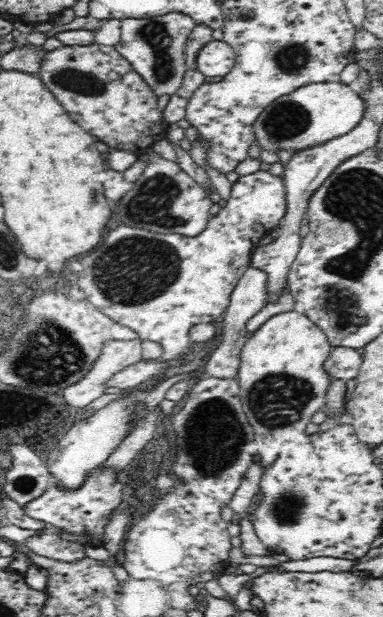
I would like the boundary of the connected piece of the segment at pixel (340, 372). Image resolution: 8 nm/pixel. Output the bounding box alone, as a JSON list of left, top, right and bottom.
[324,347,362,380]

